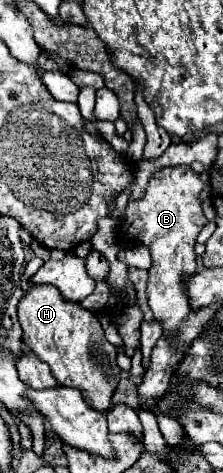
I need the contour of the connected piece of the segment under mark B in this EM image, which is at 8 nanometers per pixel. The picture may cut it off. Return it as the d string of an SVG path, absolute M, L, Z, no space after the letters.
M178 165L178 167L164 167L158 173L154 173L148 181L148 187L140 199L130 199L124 211L124 217L120 221L120 231L124 235L138 235L140 243L146 245L152 253L152 267L150 267L150 279L148 279L148 305L154 313L154 317L162 323L164 337L172 341L172 345L178 345L176 329L188 319L190 309L188 309L188 297L184 297L184 285L180 285L180 277L184 273L194 273L196 271L196 237L206 225L206 217L202 213L200 205L200 191L202 191L202 181L188 165Z

